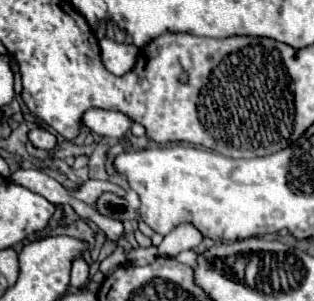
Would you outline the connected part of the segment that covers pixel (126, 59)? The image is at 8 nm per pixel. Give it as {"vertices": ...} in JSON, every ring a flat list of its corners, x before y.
{"vertices":[[110,38,100,40,100,50,102,50,102,64,114,74,114,76,124,76,130,72,136,64,138,58,138,48,132,44,118,44]]}

